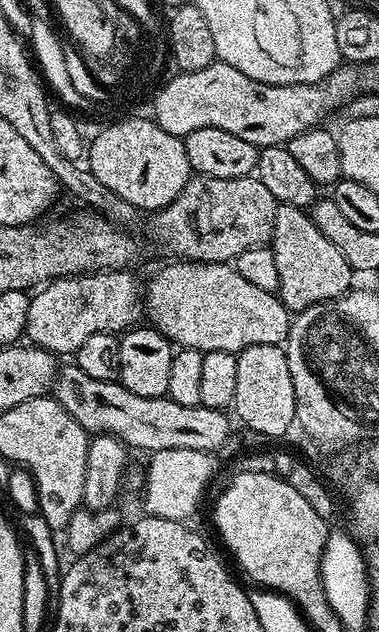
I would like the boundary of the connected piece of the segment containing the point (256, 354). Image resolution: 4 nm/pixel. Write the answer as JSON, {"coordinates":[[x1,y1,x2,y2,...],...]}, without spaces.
{"coordinates":[[253,345,235,356,237,393,233,412,251,431,267,439,279,439,296,426,293,377,289,373,287,352,279,345]]}

